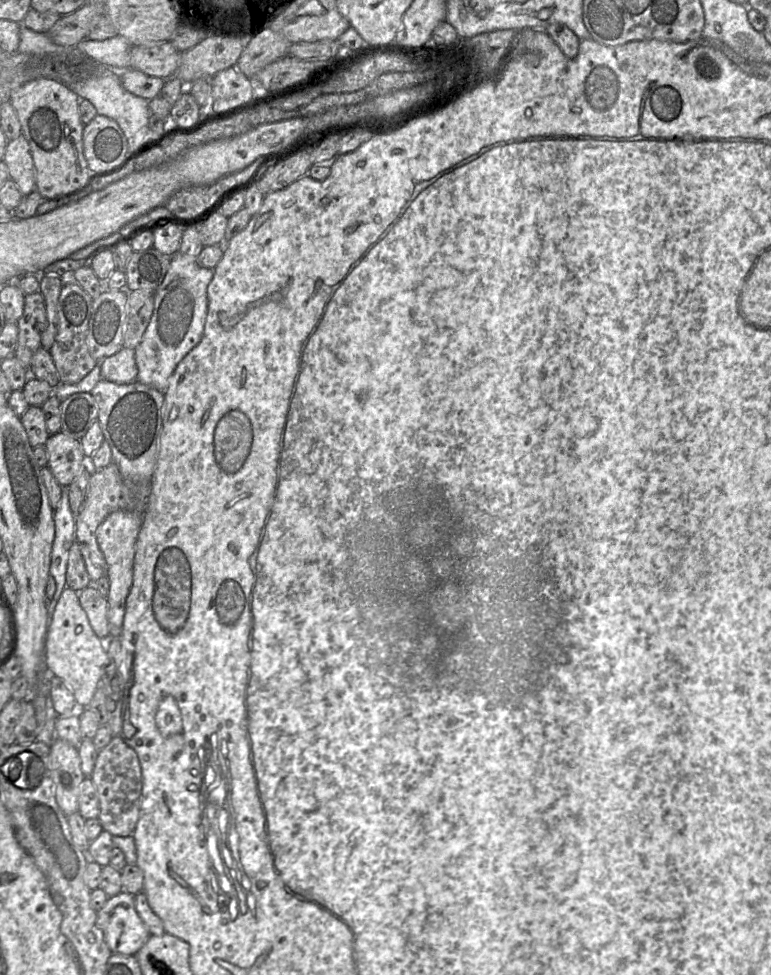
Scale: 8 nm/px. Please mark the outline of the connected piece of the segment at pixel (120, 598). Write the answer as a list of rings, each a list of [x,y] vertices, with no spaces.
[[[118,510],[110,513],[97,528],[97,543],[106,561],[106,575],[110,583],[107,596],[109,637],[121,637],[126,600],[132,586],[136,541],[142,518],[141,511]]]

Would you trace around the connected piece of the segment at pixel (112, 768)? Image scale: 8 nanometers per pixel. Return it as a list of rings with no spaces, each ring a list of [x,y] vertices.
[[[121,736],[99,750],[94,770],[90,776],[100,802],[99,821],[104,831],[112,836],[133,836],[141,816],[142,772],[136,752]]]

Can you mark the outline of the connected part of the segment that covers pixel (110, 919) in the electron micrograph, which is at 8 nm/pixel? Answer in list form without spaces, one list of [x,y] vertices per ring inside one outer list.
[[[121,891],[109,897],[97,912],[97,925],[103,931],[104,939],[112,953],[136,956],[150,937],[149,930],[136,911],[134,896]]]

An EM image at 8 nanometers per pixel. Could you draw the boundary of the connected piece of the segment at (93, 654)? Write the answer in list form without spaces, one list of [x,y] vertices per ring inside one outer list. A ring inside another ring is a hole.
[[[66,587],[57,601],[48,625],[44,666],[50,675],[61,678],[70,687],[79,708],[87,708],[101,684],[101,677],[107,662],[105,641],[94,633],[80,605],[78,592]]]

